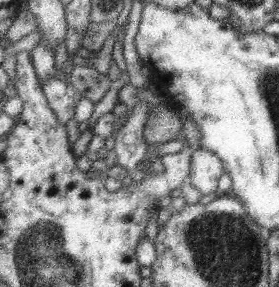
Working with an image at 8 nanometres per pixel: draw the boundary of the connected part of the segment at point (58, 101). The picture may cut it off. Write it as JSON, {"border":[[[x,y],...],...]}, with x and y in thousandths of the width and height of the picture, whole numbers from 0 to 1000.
{"border":[[[197,268],[140,275],[172,369],[190,383],[215,432],[237,432],[265,404],[269,359],[258,338],[237,328],[233,286]]]}

